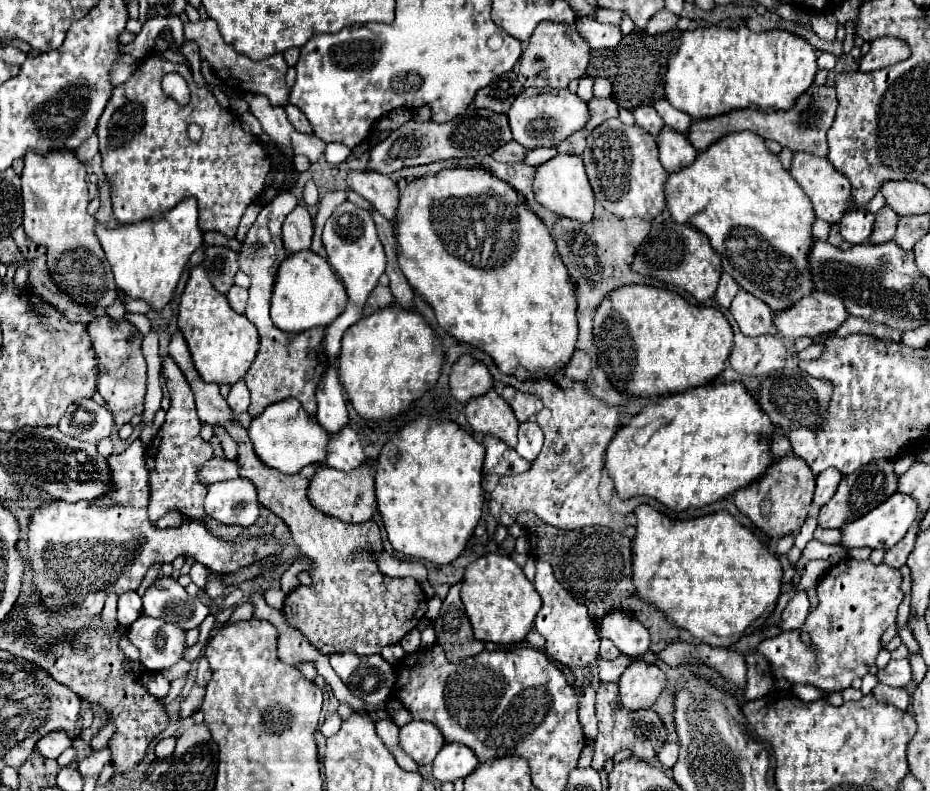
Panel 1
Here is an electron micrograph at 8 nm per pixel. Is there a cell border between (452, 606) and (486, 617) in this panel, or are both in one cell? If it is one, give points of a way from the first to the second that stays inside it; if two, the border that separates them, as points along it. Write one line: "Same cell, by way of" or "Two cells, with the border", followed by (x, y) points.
Two cells, with the border (464, 579), (463, 587), (461, 588), (461, 600), (463, 601), (465, 612), (471, 621), (474, 637), (484, 643)

